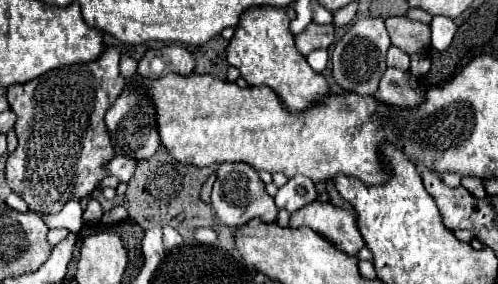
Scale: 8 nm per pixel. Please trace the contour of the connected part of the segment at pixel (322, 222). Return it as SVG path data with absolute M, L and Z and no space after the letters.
M312 201L304 205L292 215L290 227L310 227L348 255L356 255L366 245L356 227L354 213L332 203Z

